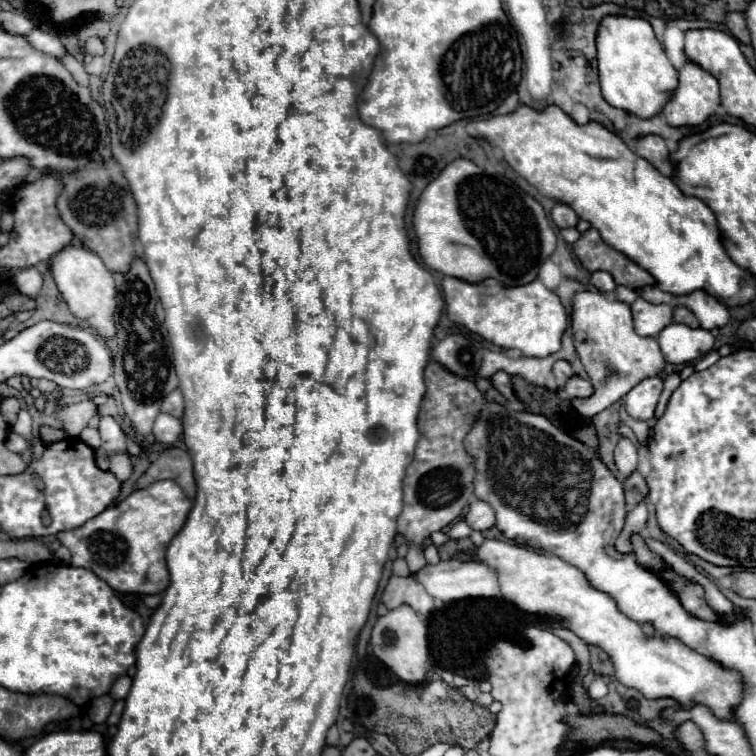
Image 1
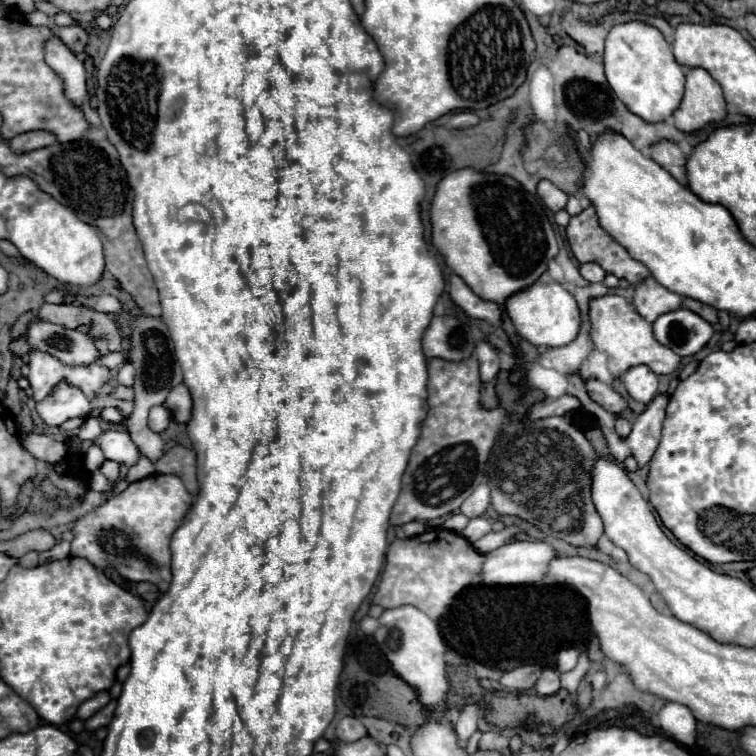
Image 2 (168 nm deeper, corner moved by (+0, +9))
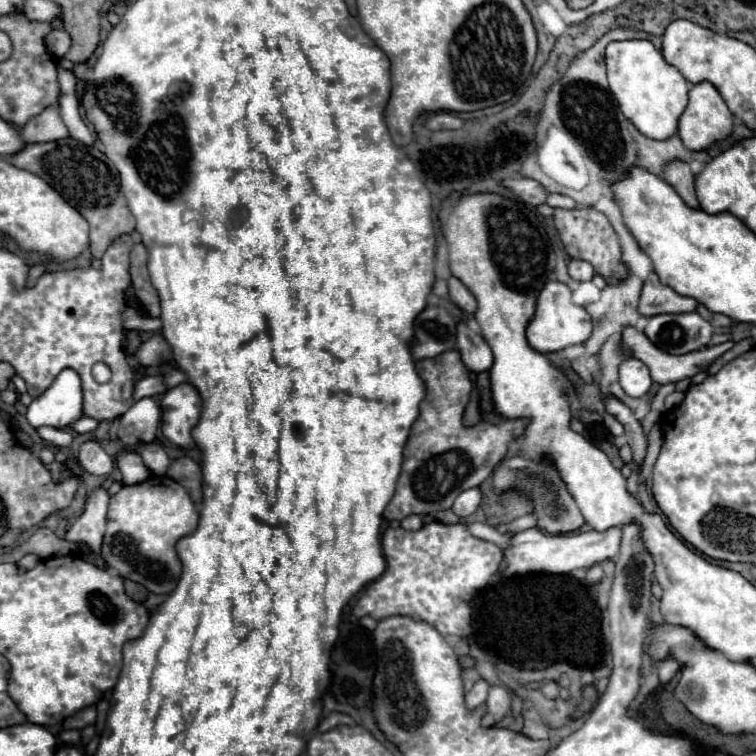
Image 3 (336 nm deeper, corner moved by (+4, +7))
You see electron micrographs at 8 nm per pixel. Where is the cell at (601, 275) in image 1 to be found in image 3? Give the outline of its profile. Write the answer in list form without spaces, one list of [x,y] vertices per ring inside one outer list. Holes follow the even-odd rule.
[[[571,260],[569,262],[569,276],[573,280],[581,280],[581,282],[591,280],[593,274],[595,274],[595,270],[589,262],[585,262],[585,260]]]

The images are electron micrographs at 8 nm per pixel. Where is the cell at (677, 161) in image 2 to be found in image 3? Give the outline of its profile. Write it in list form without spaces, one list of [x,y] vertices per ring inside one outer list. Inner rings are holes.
[[[669,162],[665,166],[663,178],[675,188],[675,192],[683,198],[683,202],[691,208],[699,208],[699,200],[695,196],[695,174],[691,172],[687,162]]]

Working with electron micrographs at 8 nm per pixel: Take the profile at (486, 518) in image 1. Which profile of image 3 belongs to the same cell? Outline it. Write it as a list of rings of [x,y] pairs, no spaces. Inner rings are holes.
[[[471,488],[471,490],[465,490],[463,494],[459,494],[459,496],[455,498],[451,510],[453,510],[459,518],[467,518],[467,516],[471,516],[471,514],[477,510],[479,502],[481,502],[481,492],[479,492],[479,488]]]

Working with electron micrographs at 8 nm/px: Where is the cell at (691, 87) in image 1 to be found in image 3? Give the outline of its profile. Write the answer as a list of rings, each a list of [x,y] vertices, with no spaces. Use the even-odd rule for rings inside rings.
[[[709,82],[693,84],[689,88],[689,106],[679,118],[679,138],[683,140],[683,144],[689,150],[701,152],[701,150],[709,150],[715,142],[729,138],[731,132],[733,132],[733,114],[723,102],[721,94],[715,90],[715,86]]]

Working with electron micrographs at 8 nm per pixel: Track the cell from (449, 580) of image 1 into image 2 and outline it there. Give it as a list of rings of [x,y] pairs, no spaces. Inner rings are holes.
[[[509,542],[485,556],[479,578],[487,586],[535,584],[545,578],[551,558],[555,552],[543,542]]]

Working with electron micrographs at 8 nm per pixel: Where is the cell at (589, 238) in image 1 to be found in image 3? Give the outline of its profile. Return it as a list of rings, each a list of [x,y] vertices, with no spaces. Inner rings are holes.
[[[555,208],[553,214],[553,222],[557,232],[561,234],[561,242],[567,250],[567,254],[571,258],[579,258],[589,262],[597,274],[601,274],[603,278],[613,276],[613,272],[617,272],[619,278],[627,276],[623,260],[621,260],[621,246],[619,246],[619,238],[613,230],[613,226],[609,224],[609,220],[605,218],[605,214],[601,214],[595,208],[585,208],[585,210],[563,210],[563,208]]]

